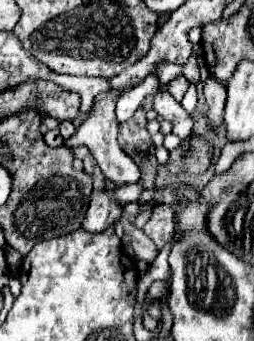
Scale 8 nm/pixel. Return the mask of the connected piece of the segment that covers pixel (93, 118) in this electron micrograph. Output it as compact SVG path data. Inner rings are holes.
M98 94L94 100L96 100L96 102L94 102L94 106L92 106L92 110L90 110L90 116L80 124L80 128L76 130L76 134L74 134L72 138L68 138L64 144L68 147L74 147L76 144L86 146L86 148L92 152L94 160L98 162L102 174L104 174L110 182L114 182L116 186L126 186L126 184L138 182L138 178L140 178L140 168L134 164L134 160L132 160L126 152L120 150L120 146L118 146L118 142L116 142L116 134L118 134L118 120L116 120L116 114L114 114L116 100L110 98L108 94Z

